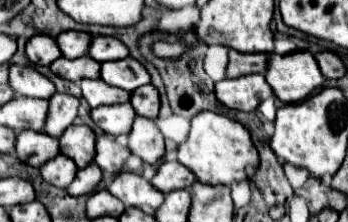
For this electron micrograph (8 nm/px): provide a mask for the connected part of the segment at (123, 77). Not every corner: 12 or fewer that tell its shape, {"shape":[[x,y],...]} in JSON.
{"shape":[[133,57],[101,63],[101,79],[125,91],[151,83]]}

